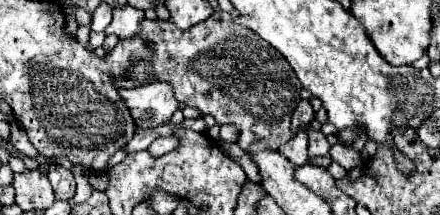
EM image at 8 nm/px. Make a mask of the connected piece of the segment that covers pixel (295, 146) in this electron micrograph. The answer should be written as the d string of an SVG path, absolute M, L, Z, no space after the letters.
M298 132L296 138L292 138L290 142L286 142L284 146L280 146L278 150L296 166L304 166L308 162L308 138L306 138L306 132Z

